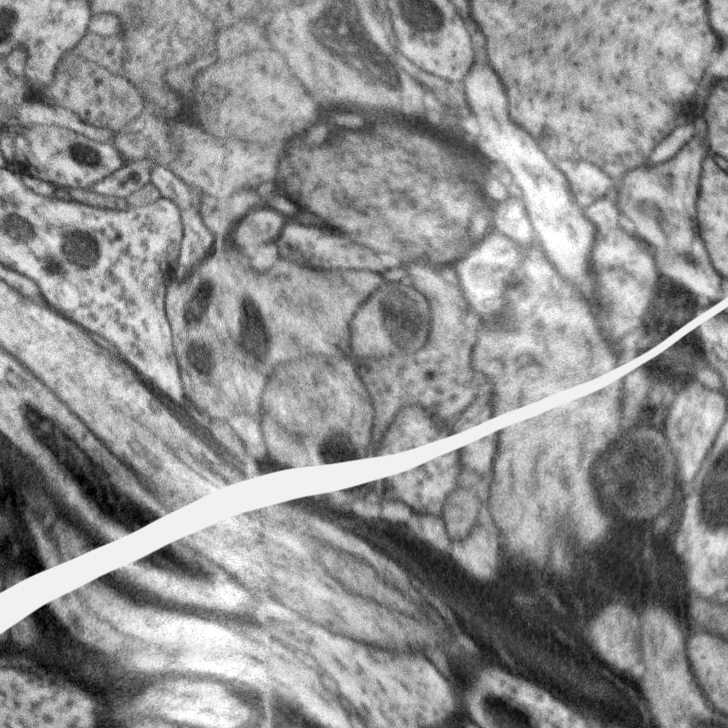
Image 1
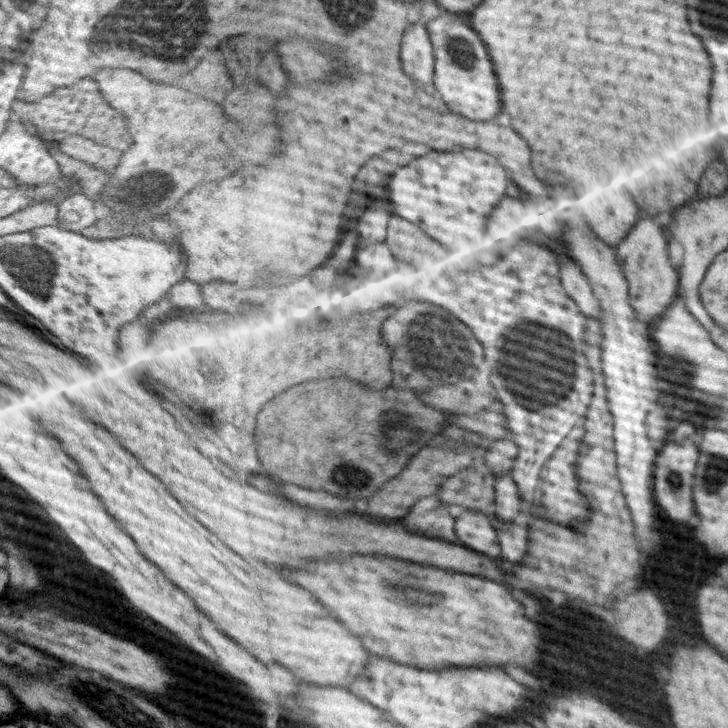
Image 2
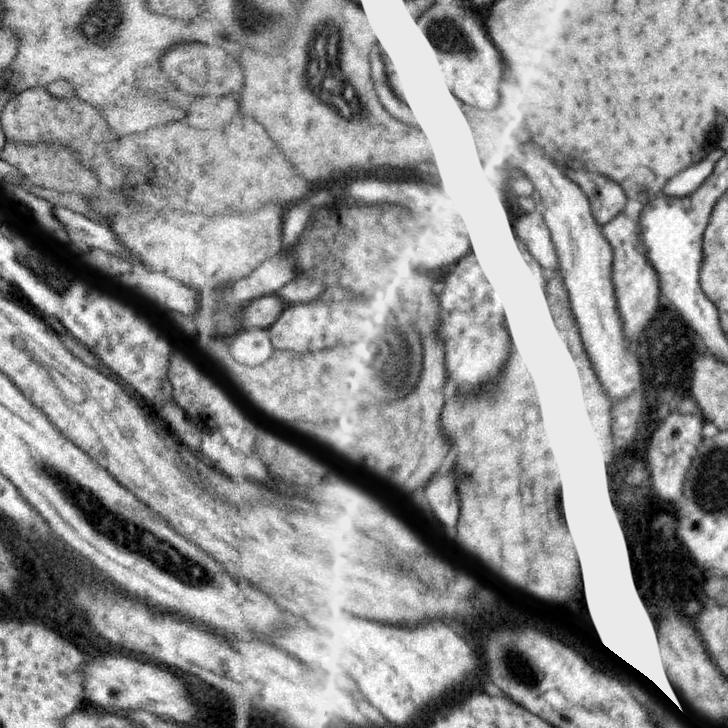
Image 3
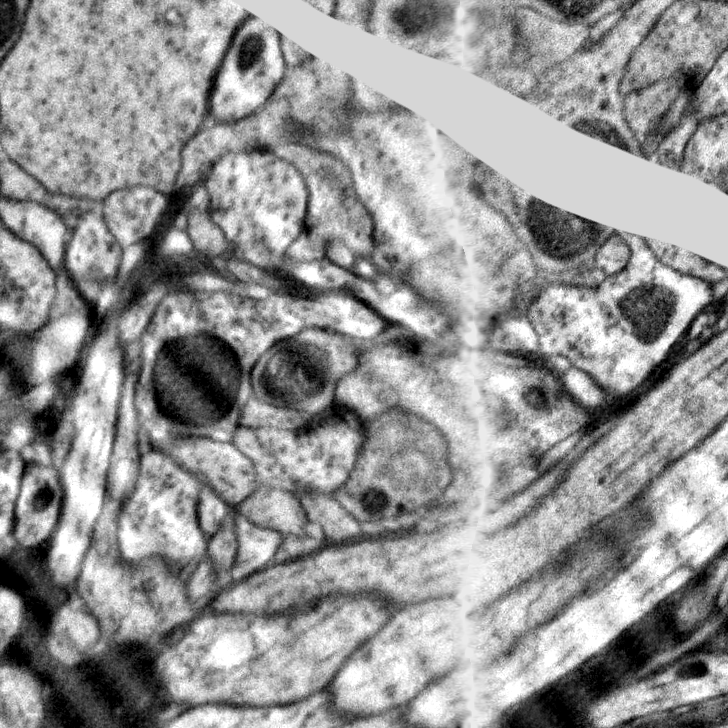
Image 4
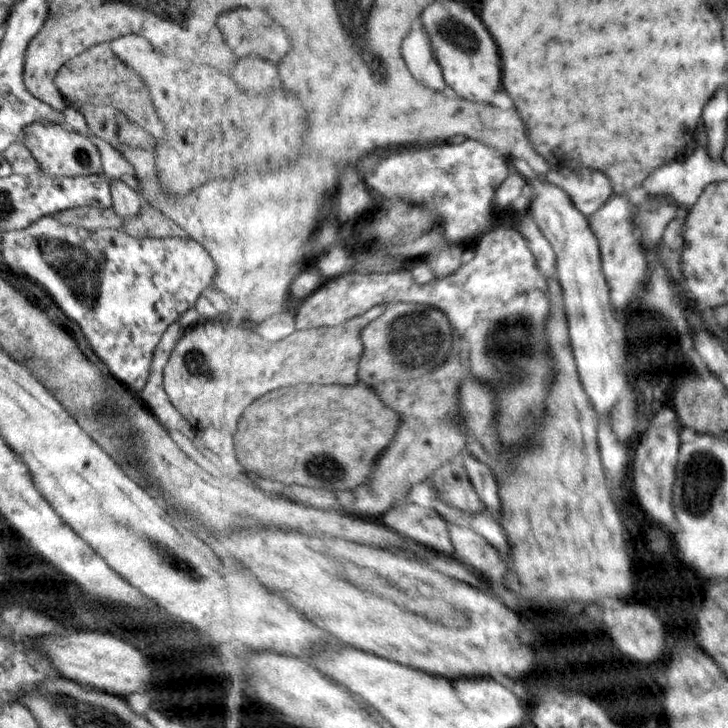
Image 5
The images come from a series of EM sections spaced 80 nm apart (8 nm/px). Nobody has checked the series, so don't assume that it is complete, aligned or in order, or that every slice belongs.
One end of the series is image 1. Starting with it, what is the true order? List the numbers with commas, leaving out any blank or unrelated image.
1, 3, 5, 2, 4

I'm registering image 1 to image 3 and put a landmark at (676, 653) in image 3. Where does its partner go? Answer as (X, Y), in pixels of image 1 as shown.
(665, 672)

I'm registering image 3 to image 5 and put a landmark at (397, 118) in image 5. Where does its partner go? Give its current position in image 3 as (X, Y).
(365, 146)

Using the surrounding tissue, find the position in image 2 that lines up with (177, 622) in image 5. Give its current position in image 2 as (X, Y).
(221, 639)

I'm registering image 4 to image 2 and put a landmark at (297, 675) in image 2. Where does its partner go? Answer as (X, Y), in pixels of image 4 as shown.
(440, 683)

